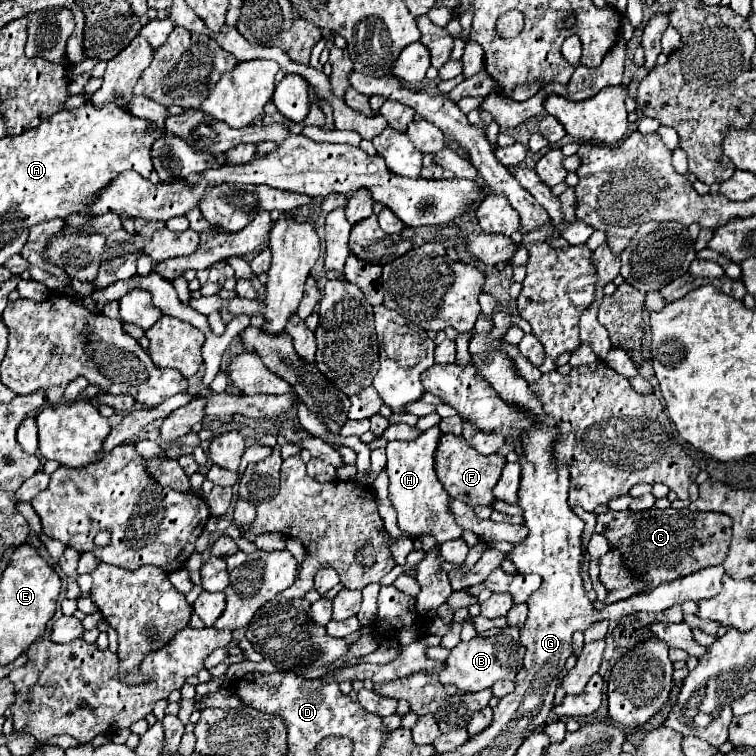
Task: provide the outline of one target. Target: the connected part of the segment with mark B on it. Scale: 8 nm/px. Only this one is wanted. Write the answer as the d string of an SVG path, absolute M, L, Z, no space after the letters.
M505 628L495 636L475 636L469 642L459 642L449 658L445 660L445 668L439 674L439 680L443 684L453 684L455 688L463 692L479 692L483 688L491 688L497 680L515 680L519 668L523 668L523 656L525 648L519 642L519 630L517 628Z

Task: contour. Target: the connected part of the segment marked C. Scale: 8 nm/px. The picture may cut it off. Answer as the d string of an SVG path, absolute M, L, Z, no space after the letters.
M653 506L653 508L641 510L641 512L609 510L607 514L599 514L599 532L607 538L611 550L617 550L623 554L623 564L633 574L633 578L643 582L641 592L651 592L653 588L657 588L663 582L673 582L677 578L683 578L683 576L703 570L707 566L721 564L727 556L727 548L729 548L729 540L731 540L731 518L723 512L691 512L689 508L659 510Z

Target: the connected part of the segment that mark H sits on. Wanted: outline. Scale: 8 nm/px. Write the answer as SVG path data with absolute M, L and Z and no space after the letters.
M433 426L413 442L387 442L387 474L389 474L389 500L397 512L399 530L413 538L433 536L437 544L443 544L447 540L459 538L463 528L455 524L453 514L447 506L449 494L443 490L441 482L435 476L433 456L439 436L441 430Z

